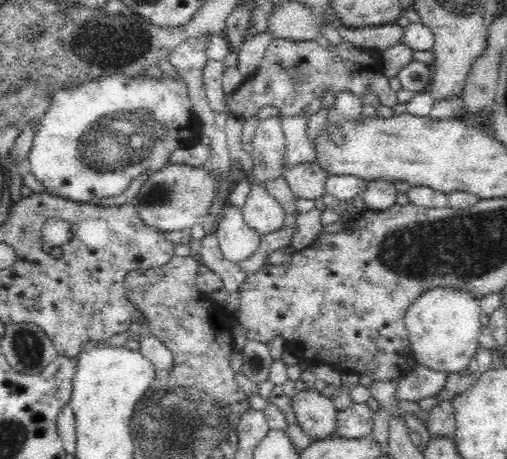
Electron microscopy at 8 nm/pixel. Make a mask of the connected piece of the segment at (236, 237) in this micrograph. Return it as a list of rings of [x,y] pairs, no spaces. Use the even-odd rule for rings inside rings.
[[[227,203],[221,209],[213,234],[219,239],[225,259],[238,266],[257,253],[263,239],[247,225],[243,209]]]

